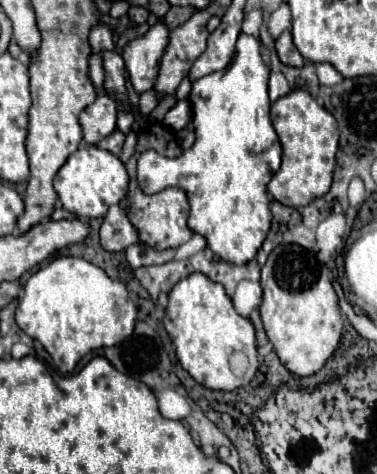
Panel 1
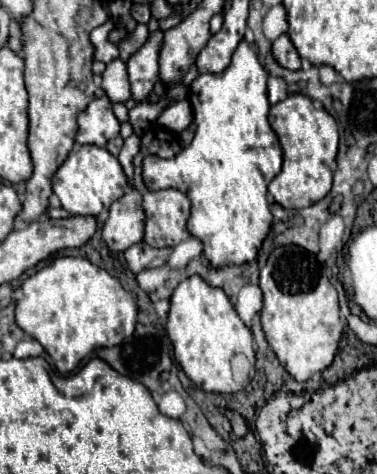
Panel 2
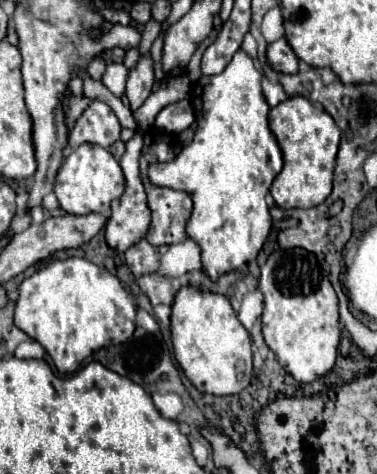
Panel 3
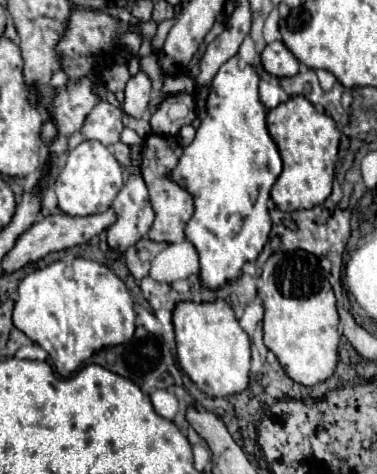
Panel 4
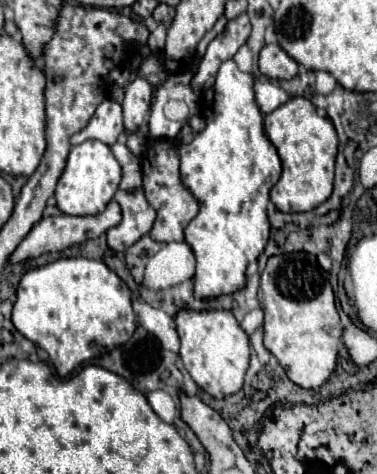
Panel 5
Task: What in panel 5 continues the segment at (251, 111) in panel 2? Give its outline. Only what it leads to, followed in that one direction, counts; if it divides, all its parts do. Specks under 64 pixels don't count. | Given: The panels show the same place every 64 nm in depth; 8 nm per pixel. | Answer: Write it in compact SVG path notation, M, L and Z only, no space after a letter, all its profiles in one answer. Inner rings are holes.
M226 60L218 70L216 84L204 91L199 100L206 128L198 132L190 144L184 144L180 152L180 178L200 204L198 216L184 230L186 242L196 256L194 292L198 300L214 300L222 294L240 292L246 286L248 262L264 252L270 236L270 222L266 216L268 192L278 182L282 168L276 148L264 136L262 114L254 102L252 82L252 74L238 70L234 60Z

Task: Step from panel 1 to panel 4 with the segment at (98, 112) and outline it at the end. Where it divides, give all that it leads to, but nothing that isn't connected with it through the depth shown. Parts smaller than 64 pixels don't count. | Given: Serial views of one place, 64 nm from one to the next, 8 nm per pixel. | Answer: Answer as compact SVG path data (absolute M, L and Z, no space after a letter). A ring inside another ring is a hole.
M98 102L94 106L94 110L88 114L86 124L74 132L68 140L70 150L76 148L80 142L86 140L98 140L104 146L112 146L120 140L120 132L122 132L124 124L122 124L122 110L114 104L108 102Z

